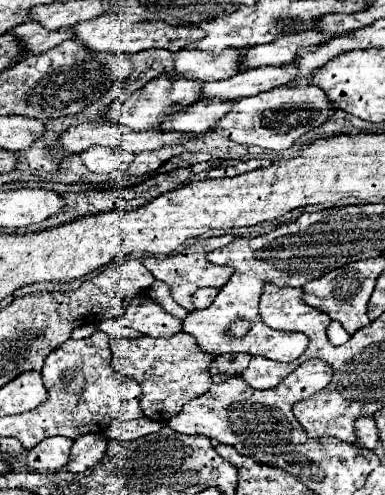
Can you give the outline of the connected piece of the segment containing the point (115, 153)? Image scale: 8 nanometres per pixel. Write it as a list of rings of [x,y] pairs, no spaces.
[[[92,146],[90,150],[82,152],[82,162],[90,172],[108,174],[120,168],[126,168],[134,162],[134,154],[126,152],[122,148],[104,148],[104,146]]]

